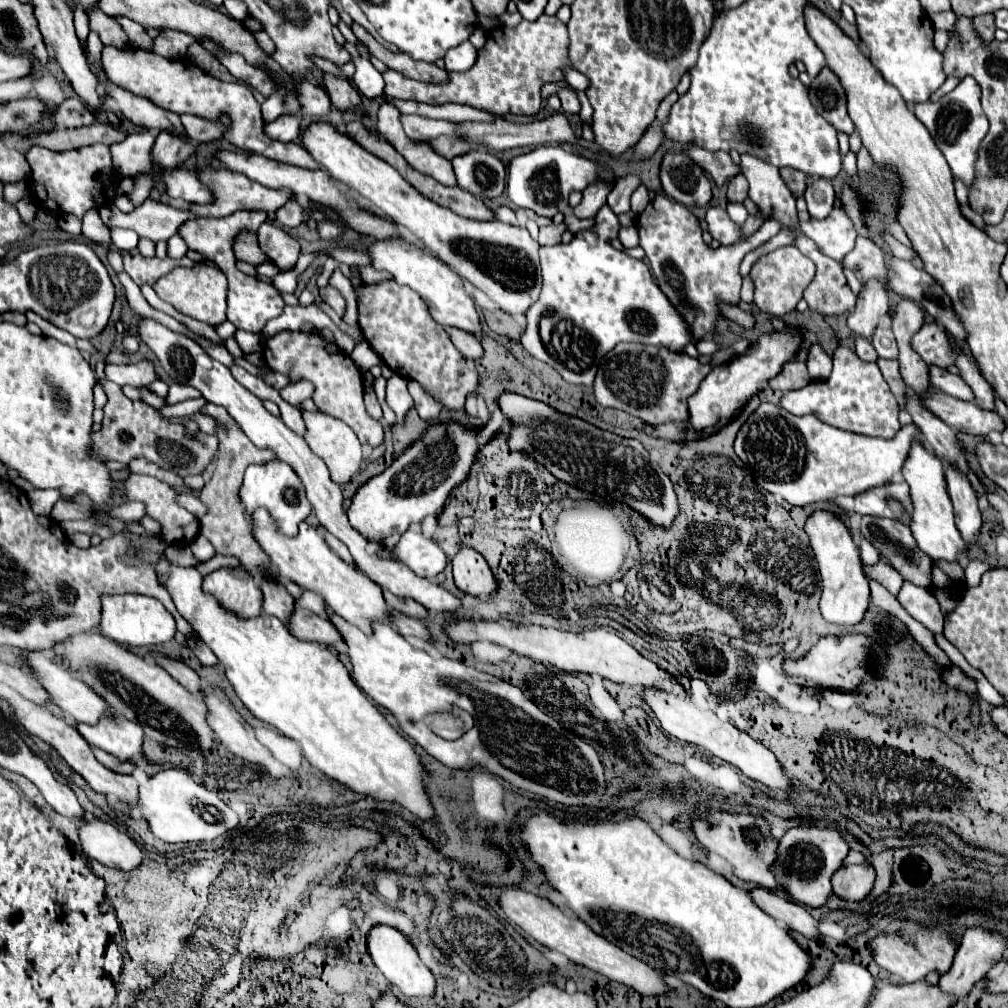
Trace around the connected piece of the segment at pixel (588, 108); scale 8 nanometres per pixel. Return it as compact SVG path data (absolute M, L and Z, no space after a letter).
M576 91L576 94L581 103L581 110L579 112L579 116L583 122L588 124L592 124L592 115L593 115L593 108L585 94L582 91Z

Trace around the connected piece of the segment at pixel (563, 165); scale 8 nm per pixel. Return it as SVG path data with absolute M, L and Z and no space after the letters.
M550 144L510 160L506 192L516 206L534 210L538 216L554 218L556 214L566 212L568 196L576 190L582 192L588 184L594 182L594 178L596 178L596 164L592 160L564 152L558 144L554 146Z

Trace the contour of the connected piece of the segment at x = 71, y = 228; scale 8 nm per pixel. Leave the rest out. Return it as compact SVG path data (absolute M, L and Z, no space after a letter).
M74 215L61 216L58 225L72 236L80 235L82 232L82 221Z

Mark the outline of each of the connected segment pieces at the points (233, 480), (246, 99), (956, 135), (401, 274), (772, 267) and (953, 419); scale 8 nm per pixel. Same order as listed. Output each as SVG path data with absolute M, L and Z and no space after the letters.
M206 402L206 406L200 410L202 414L206 416L212 416L216 422L218 422L218 428L216 428L216 436L218 436L218 454L214 456L214 462L212 462L212 476L206 480L202 492L200 492L200 500L208 506L208 514L200 520L200 532L212 542L212 546L216 548L218 554L224 554L224 556L236 556L244 568L248 570L258 570L266 572L272 572L272 566L270 566L270 558L264 554L264 550L256 544L252 532L250 532L250 524L244 516L244 508L238 500L238 488L242 486L242 478L244 478L244 472L250 464L262 464L262 462L268 462L268 460L274 460L274 452L270 452L270 448L258 448L250 442L250 438L238 428L236 420L226 412L226 408L222 406L216 406L216 404L210 404Z
M104 46L102 64L110 80L114 80L114 84L130 90L132 94L148 98L154 104L170 112L194 114L206 120L218 120L220 114L228 114L232 120L232 126L228 128L224 138L246 152L262 154L266 158L286 162L292 166L302 166L308 170L320 168L318 162L300 144L294 144L294 142L284 144L278 140L270 140L264 134L264 120L260 116L260 104L254 100L252 90L242 82L220 82L214 76L202 72L190 60L188 64L184 60L168 60L164 56L158 56L154 52L144 52L134 46L128 46L124 50L114 48L114 46Z
M966 76L962 82L942 96L938 102L924 102L914 106L916 118L928 128L930 136L934 136L936 146L944 154L952 174L960 180L964 180L968 186L974 182L974 164L976 164L976 152L980 148L982 138L988 132L988 118L982 112L980 106L980 86L974 78Z
M402 238L376 240L368 248L368 256L370 256L372 268L390 272L394 276L396 284L410 286L414 292L418 292L418 296L422 296L422 300L426 302L426 306L430 310L430 316L438 324L462 328L466 332L472 332L472 334L480 336L482 326L480 326L480 314L476 310L476 304L464 292L462 278L456 272L452 272L446 264L442 264L440 260L436 260L432 254L428 254L426 250L422 250L420 246L416 246L412 242L406 242Z
M782 246L774 252L760 256L750 270L750 278L754 282L754 304L772 316L788 314L796 308L802 300L802 292L808 282L814 278L814 264L796 248L796 246Z
M930 392L930 396L924 394L924 406L958 432L986 436L992 430L1004 432L1006 426L996 412L982 410L974 402L962 402L958 398L944 396L942 392Z

